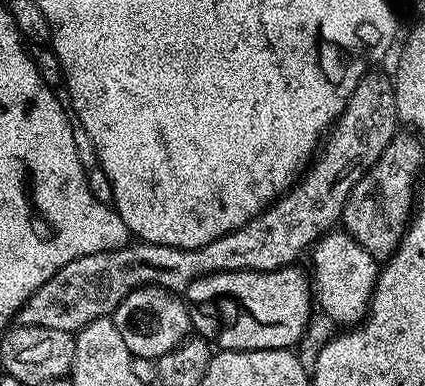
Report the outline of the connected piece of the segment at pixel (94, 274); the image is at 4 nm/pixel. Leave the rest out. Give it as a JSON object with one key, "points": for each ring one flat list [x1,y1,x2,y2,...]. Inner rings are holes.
{"points":[[376,72,368,73,357,84,357,88,349,96,347,106,339,114,334,126,330,127,325,138,325,145,316,153,308,165,301,180,284,190,266,210,262,210,253,220,249,220,241,228,205,244,201,248,182,250,165,244,153,244,142,240,110,250,109,252,93,252,89,256,81,256,77,260,69,260,65,268,61,268,25,304,17,315,20,326,40,326,41,328,57,328,78,332,93,320,114,315,115,309,133,292,142,286,160,286,162,290,183,292,193,280,206,274,227,272,229,270,279,270,283,266,292,265,302,250,308,251,324,234,340,225,343,209,349,200,349,192,377,164,381,152,393,140,397,133,397,115,395,112,395,88,390,77,382,78]]}

